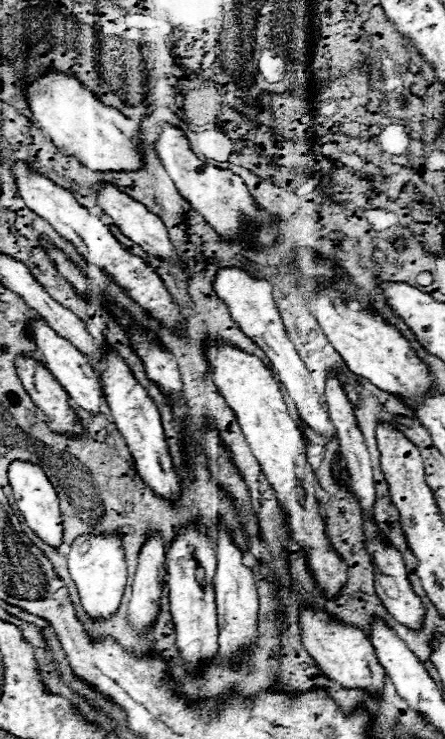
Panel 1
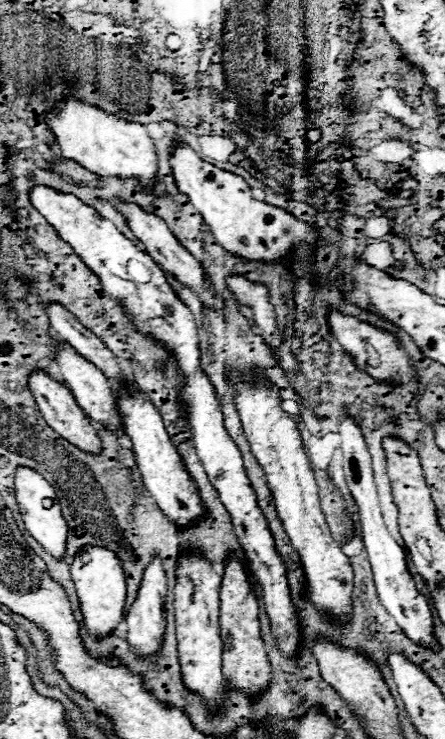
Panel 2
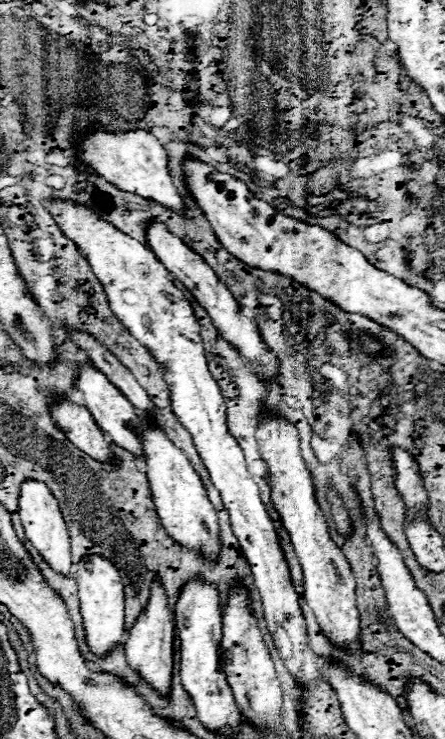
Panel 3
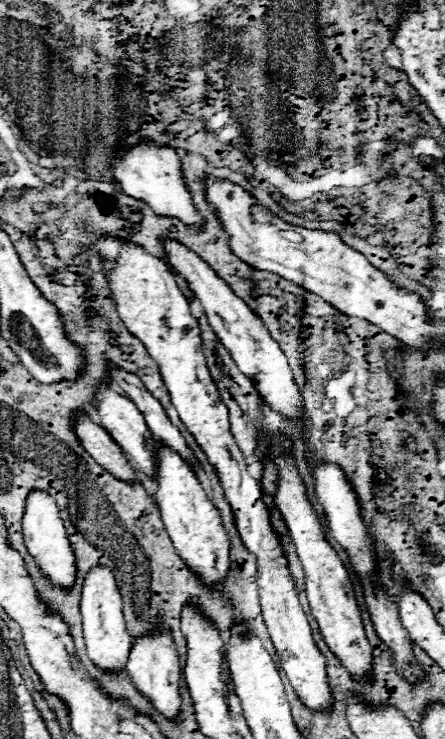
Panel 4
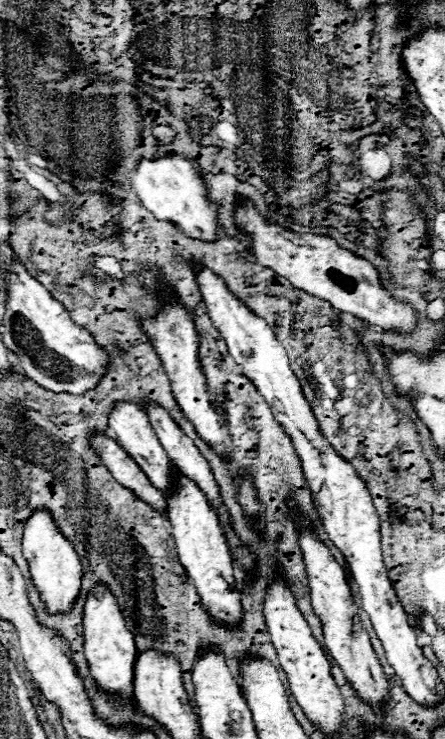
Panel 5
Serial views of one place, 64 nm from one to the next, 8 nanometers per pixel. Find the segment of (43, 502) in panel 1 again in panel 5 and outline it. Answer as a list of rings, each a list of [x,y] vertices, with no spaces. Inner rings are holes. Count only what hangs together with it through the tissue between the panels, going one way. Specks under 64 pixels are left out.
[[[34,510],[32,512],[32,516],[28,518],[28,522],[24,526],[22,552],[24,552],[24,558],[30,566],[30,574],[34,578],[34,584],[40,590],[42,602],[46,604],[48,612],[58,612],[58,610],[70,608],[72,600],[80,592],[82,564],[80,564],[80,558],[74,552],[72,544],[58,530],[50,512],[46,512],[46,510]]]

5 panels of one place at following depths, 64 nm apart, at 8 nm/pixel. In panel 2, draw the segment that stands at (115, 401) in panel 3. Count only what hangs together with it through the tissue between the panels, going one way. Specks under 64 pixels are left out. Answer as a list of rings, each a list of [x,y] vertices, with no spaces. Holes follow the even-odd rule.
[[[62,342],[62,346],[56,348],[56,364],[60,368],[60,376],[62,382],[70,388],[70,392],[74,394],[76,404],[96,422],[100,424],[108,424],[110,428],[120,428],[120,418],[116,414],[116,404],[114,404],[114,394],[112,394],[112,384],[110,380],[92,364],[88,362],[84,356],[80,356],[68,342]]]

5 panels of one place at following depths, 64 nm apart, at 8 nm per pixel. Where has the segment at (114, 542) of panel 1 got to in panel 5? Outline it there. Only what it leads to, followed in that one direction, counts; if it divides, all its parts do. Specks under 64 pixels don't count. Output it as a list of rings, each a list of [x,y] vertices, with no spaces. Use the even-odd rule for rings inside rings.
[[[96,584],[84,602],[84,654],[90,666],[90,676],[98,680],[104,690],[124,692],[126,696],[134,696],[132,676],[134,676],[134,660],[136,660],[136,644],[132,634],[126,628],[122,618],[122,610],[116,602],[116,596],[102,584]]]

